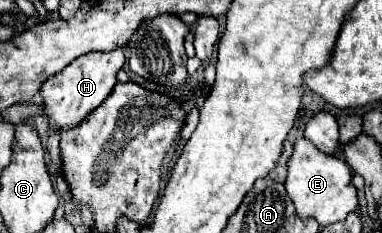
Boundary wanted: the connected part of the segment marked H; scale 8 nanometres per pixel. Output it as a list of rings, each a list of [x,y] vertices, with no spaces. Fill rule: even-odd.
[[[116,48],[112,52],[88,52],[86,56],[78,56],[74,64],[68,64],[62,72],[50,76],[42,90],[42,106],[46,110],[46,116],[50,118],[52,130],[68,130],[80,124],[94,108],[98,108],[108,94],[112,92],[116,84],[116,74],[124,66],[126,56],[124,48]]]

